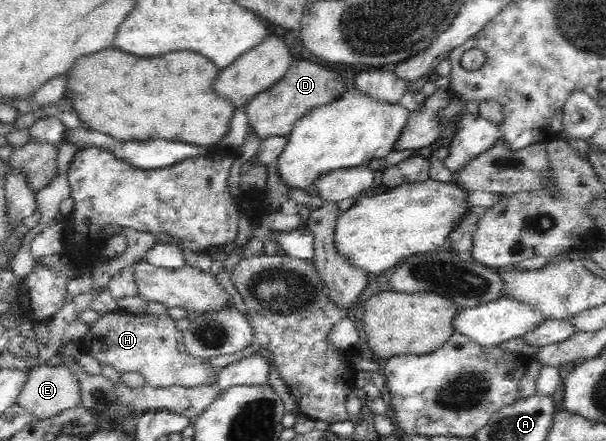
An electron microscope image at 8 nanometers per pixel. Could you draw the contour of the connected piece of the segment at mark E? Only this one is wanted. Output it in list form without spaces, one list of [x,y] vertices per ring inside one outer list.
[[[63,364],[35,366],[20,390],[17,404],[43,420],[80,404],[81,389],[76,376]]]

